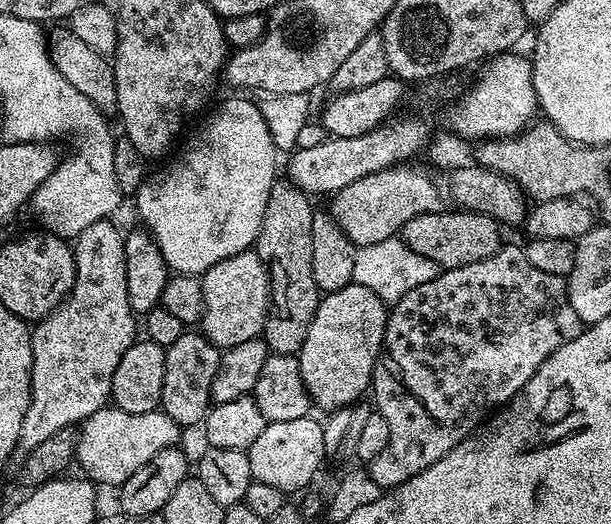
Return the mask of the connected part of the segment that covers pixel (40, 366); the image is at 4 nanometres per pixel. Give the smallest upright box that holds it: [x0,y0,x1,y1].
[16,219,136,456]

